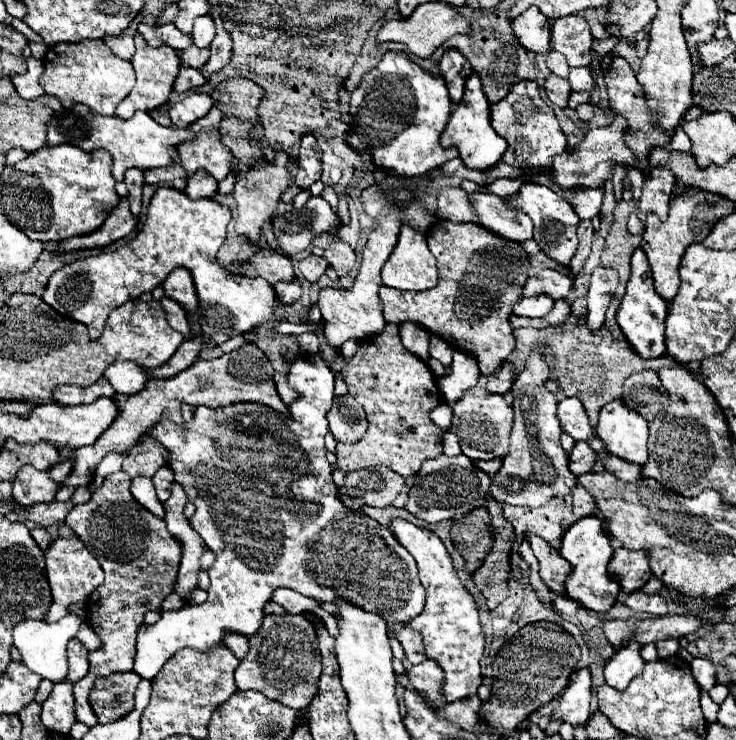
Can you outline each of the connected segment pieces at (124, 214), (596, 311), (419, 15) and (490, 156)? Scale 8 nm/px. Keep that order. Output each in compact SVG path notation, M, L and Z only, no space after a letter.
M121 198L119 204L111 210L111 214L107 216L107 220L101 224L99 230L95 230L93 234L87 236L75 236L69 240L63 240L59 244L59 252L67 252L67 250L79 250L79 248L97 248L97 246L107 246L119 238L129 236L139 224L139 218L135 218L131 214L129 208L129 200Z
M597 266L591 274L591 286L589 286L589 294L587 294L587 326L589 328L599 328L603 318L605 318L605 310L615 294L619 286L619 274L615 268L611 266Z
M431 2L431 4L421 4L407 20L391 20L387 22L377 36L377 42L403 42L409 46L409 50L421 58L431 56L447 38L453 34L465 32L469 28L469 20L463 18L459 12L455 12L449 4L445 2Z
M471 74L469 80L467 80L467 84L465 84L463 100L455 106L455 110L453 110L453 114L451 114L445 130L441 134L441 144L445 148L447 146L457 146L463 164L469 166L469 168L487 170L487 168L495 166L501 160L501 156L503 156L503 152L507 148L507 142L491 126L489 108L491 108L491 104L487 102L487 96L483 92L479 74Z

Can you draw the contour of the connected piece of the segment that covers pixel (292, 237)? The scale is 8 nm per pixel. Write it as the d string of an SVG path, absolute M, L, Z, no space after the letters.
M311 196L305 204L305 208L301 212L285 212L277 218L273 218L273 234L277 240L277 248L275 252L287 258L293 258L305 250L309 250L313 246L313 240L321 234L327 234L329 230L337 230L341 226L341 218L339 214L329 206L327 200L323 200L321 196Z

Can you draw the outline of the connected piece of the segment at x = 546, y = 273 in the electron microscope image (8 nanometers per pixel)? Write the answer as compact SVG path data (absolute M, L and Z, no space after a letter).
M541 270L539 274L527 280L527 286L523 288L523 296L533 296L543 292L559 300L565 298L571 288L573 288L573 278L569 274L559 270Z

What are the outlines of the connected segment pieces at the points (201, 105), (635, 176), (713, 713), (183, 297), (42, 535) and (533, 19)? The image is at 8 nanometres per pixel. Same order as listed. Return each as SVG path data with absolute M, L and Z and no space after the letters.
M193 90L169 110L169 116L171 116L175 126L185 128L191 122L203 118L213 106L215 106L215 100L211 98L211 94L203 94L203 92Z
M629 167L627 176L632 183L632 192L633 192L633 199L639 200L642 193L642 187L644 182L644 175L643 173L634 167Z
M701 694L701 708L703 708L703 716L707 722L715 722L717 720L717 712L719 712L719 704L715 704L709 694Z
M175 268L163 282L165 288L165 296L177 300L181 306L187 306L187 312L195 312L197 308L197 290L191 278L189 270L183 268Z
M39 526L37 528L31 528L31 536L39 544L41 550L47 550L47 546L51 544L51 534L45 528L39 528Z
M531 6L523 14L519 14L513 20L513 30L515 30L515 36L519 38L519 42L527 50L531 50L535 54L549 52L551 24L549 24L549 18L541 10L537 10L537 6Z

